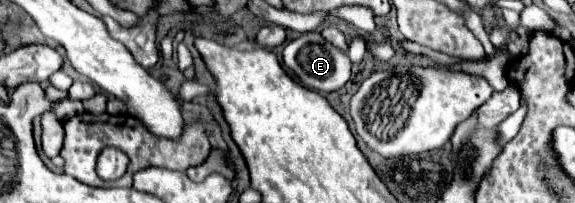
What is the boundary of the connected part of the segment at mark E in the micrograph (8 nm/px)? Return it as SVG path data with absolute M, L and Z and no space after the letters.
M305 32L299 38L291 40L283 50L283 64L297 76L301 86L315 92L335 92L343 88L351 76L349 56L333 48L333 44L323 40L319 32Z

